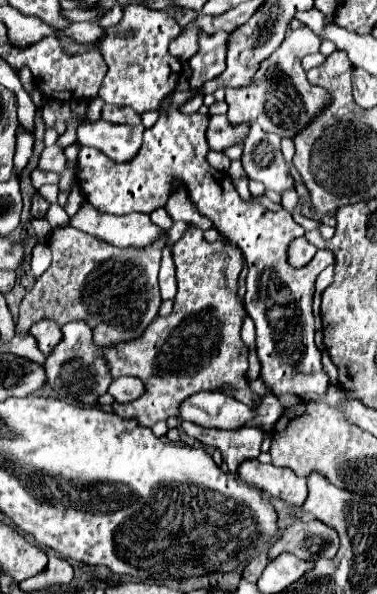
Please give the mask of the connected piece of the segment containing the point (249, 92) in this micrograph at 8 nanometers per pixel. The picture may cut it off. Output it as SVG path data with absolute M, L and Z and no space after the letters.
M299 28L287 34L277 52L273 52L253 76L253 86L225 90L229 104L229 124L239 126L241 122L257 122L265 132L273 132L281 138L295 138L303 128L307 128L321 114L321 110L331 106L333 100L327 90L307 80L301 66L301 60L307 54L319 52L321 42L323 38L309 28Z

